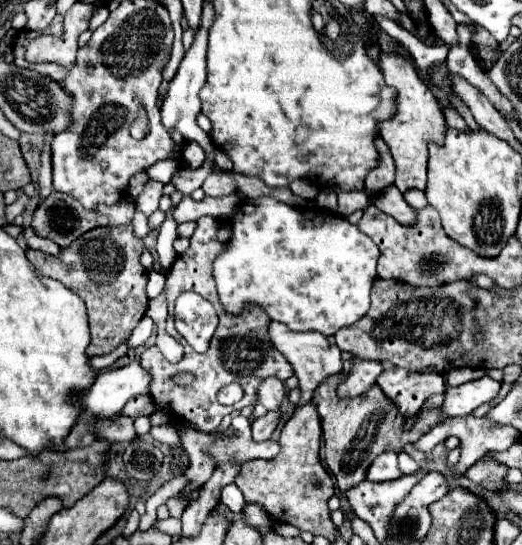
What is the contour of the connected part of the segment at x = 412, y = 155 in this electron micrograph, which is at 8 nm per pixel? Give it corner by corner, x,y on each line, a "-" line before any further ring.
382,51
380,57
376,59
378,69
384,73
386,85
394,87
398,91
398,97
394,99
396,103
396,113
378,123
380,135
386,141
386,145
392,151
394,163
396,163
396,187
404,193
410,187
418,187
424,191
426,187
426,163
428,163
428,149
426,141
442,141
442,133
446,131
444,115
440,109
438,99
434,93
420,81
420,73
412,65
412,61
398,51

